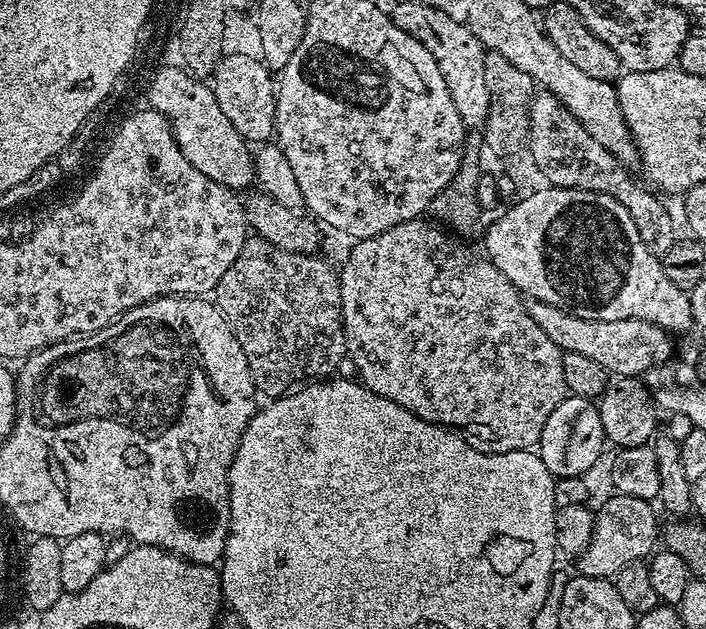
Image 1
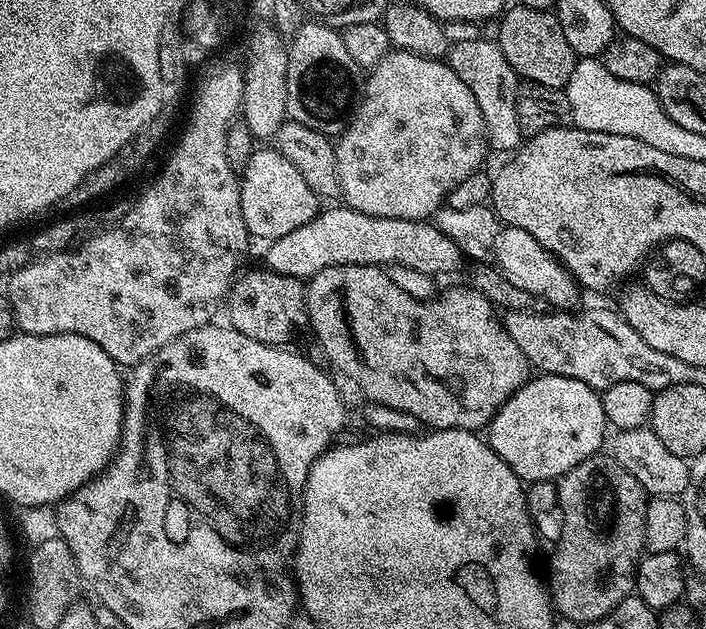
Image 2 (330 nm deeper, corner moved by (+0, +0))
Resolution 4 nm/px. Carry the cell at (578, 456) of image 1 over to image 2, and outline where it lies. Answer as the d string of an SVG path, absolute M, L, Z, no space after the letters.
M540 374L529 379L494 414L486 439L521 481L556 480L605 447L601 393L570 377Z

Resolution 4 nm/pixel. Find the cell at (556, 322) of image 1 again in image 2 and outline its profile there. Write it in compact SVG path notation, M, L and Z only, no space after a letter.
M347 206L328 208L317 211L315 218L306 222L306 226L298 226L298 230L290 230L290 234L282 234L282 238L271 241L267 245L263 263L272 272L286 274L297 278L310 278L318 274L323 268L330 266L346 266L347 264L375 264L389 266L397 264L413 270L424 271L435 278L440 278L443 272L456 272L460 268L462 253L442 230L438 230L435 223L428 220L403 220L402 218L378 218L370 214L362 214L358 210Z

